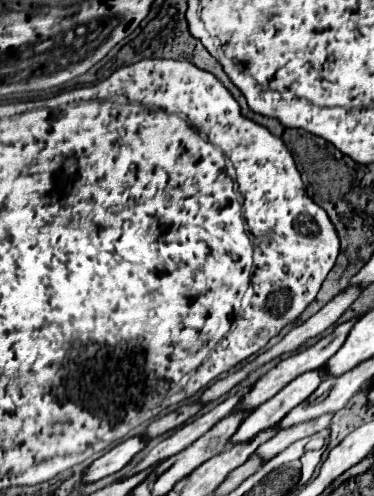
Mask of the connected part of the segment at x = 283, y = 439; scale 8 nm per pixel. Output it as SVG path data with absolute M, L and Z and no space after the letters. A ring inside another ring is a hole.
M326 414L326 416L320 416L316 420L310 420L310 422L304 422L304 424L296 424L292 428L286 428L286 430L280 430L274 438L270 438L268 442L264 442L256 454L266 460L270 460L272 456L276 456L278 452L282 452L284 448L288 448L292 442L300 440L300 438L306 438L306 436L312 436L316 432L320 432L322 428L328 428L330 426L330 420L332 420L334 414Z

